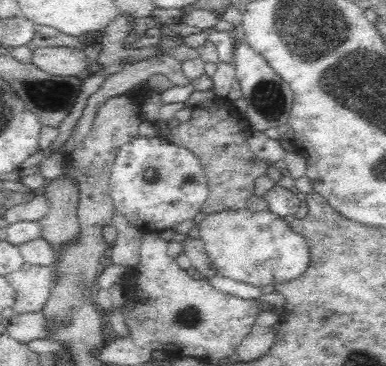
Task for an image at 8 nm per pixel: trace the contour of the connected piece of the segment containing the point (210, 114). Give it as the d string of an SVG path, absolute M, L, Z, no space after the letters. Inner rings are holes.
M232 96L228 98L216 98L212 106L208 108L196 108L192 112L192 120L182 122L178 128L170 128L168 140L170 144L188 148L202 164L204 174L208 178L208 200L202 208L202 212L216 214L216 212L228 212L228 210L246 210L248 198L254 196L254 182L260 176L266 176L268 162L258 160L250 152L248 138L252 136L250 124L244 120L240 112L232 106Z

